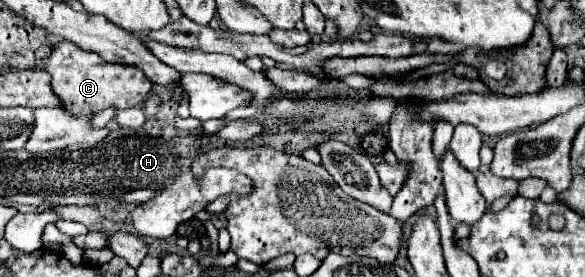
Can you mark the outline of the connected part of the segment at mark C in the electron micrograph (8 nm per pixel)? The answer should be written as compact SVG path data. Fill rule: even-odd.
M70 41L54 45L50 57L46 57L46 71L52 75L52 89L72 115L96 115L106 107L132 109L138 107L150 93L152 83L138 67L116 65L102 61L96 53L82 51Z

